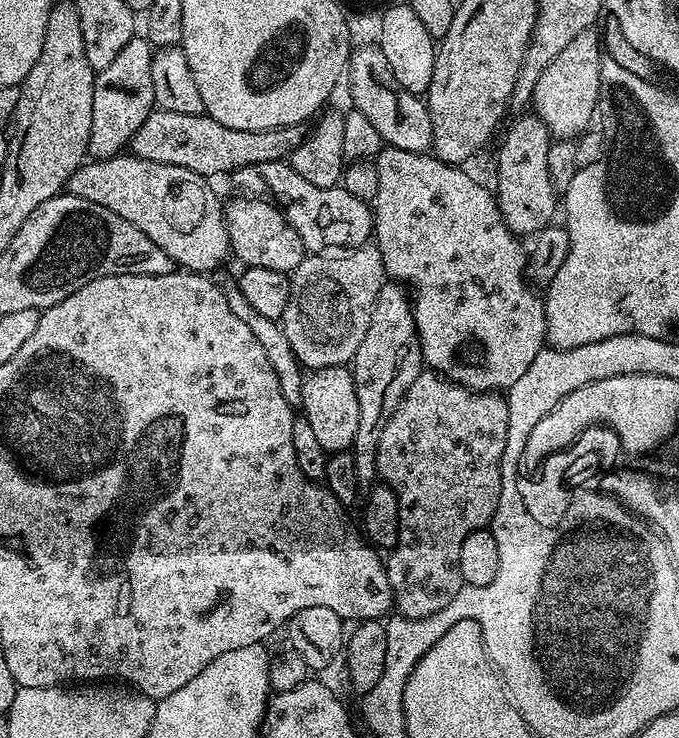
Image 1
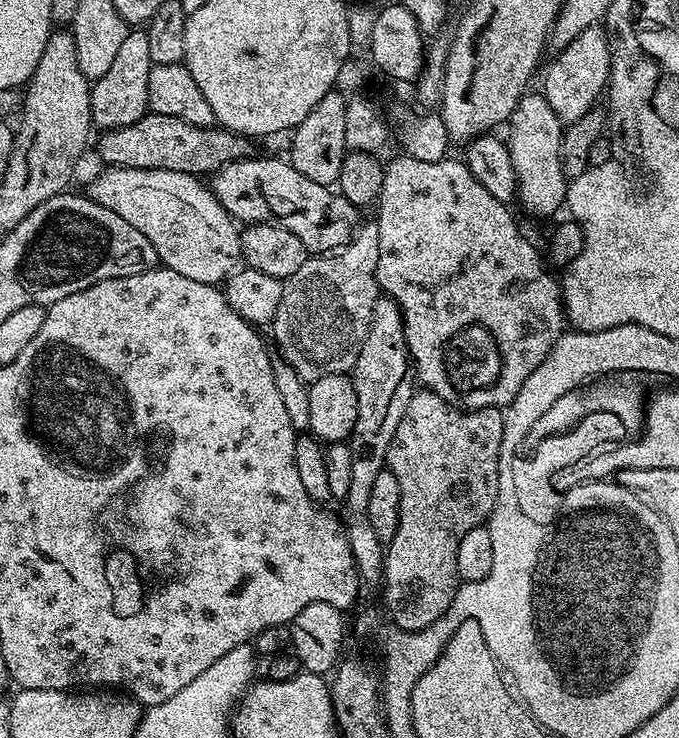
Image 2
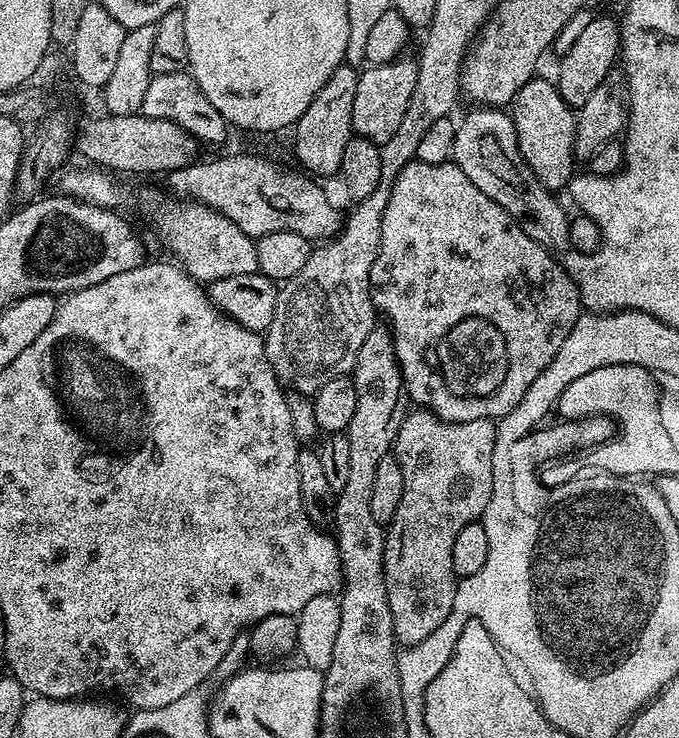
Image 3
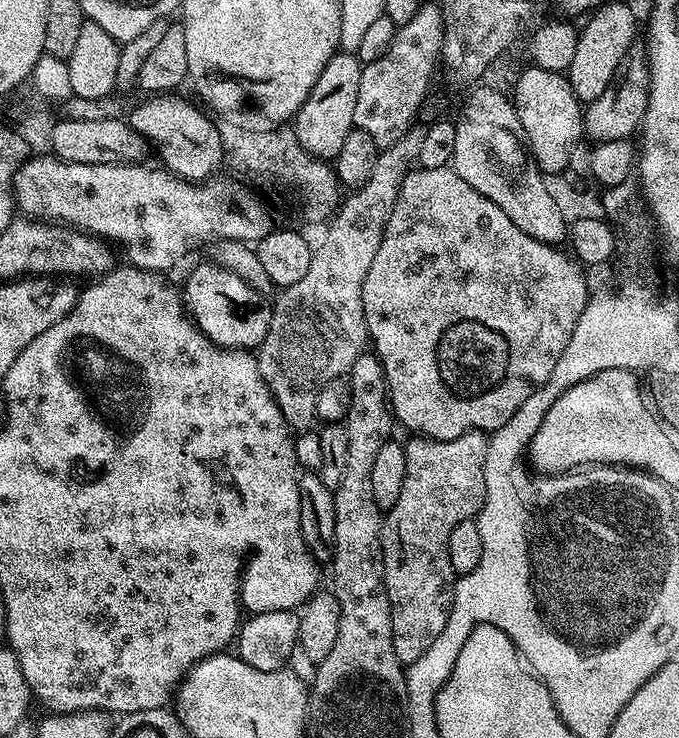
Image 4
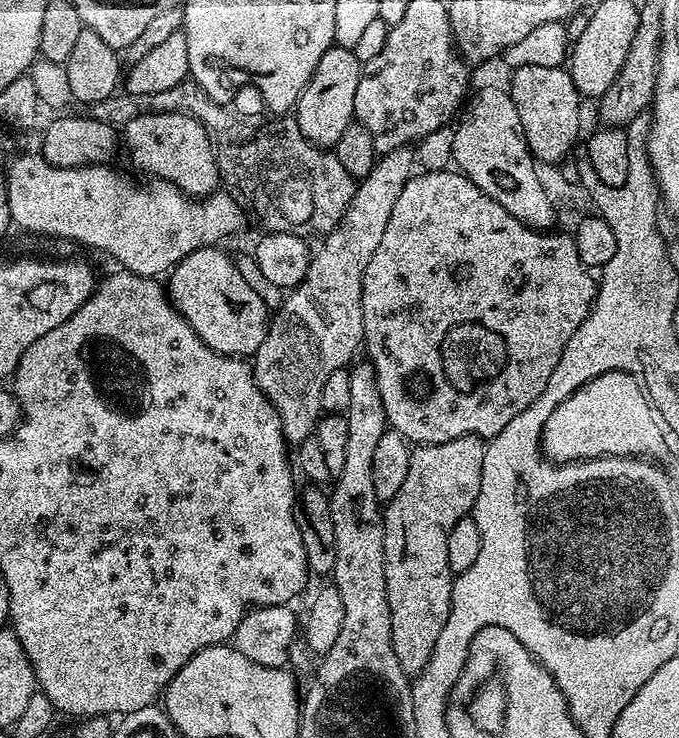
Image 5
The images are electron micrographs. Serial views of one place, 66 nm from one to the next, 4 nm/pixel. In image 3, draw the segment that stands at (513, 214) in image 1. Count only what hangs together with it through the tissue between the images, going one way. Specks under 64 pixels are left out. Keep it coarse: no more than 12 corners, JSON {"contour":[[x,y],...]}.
{"contour":[[551,79],[510,105],[518,150],[543,188],[567,189],[576,112]]}

